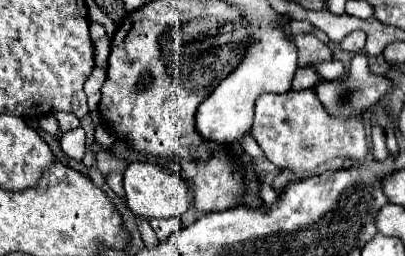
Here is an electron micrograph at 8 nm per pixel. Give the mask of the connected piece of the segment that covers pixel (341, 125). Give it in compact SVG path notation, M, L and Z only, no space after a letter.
M315 87L287 93L263 93L255 101L255 119L253 119L253 137L263 149L265 157L279 169L289 171L293 177L307 177L317 165L337 159L349 157L353 161L365 161L369 147L363 125L363 115L333 115L321 107L317 99Z

